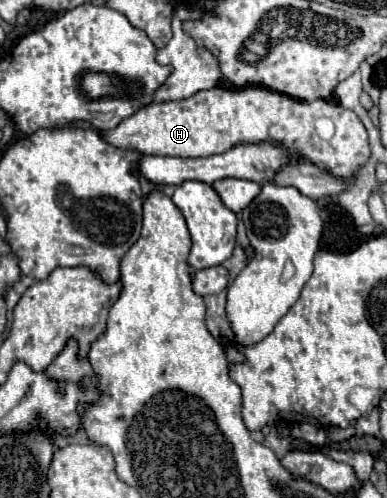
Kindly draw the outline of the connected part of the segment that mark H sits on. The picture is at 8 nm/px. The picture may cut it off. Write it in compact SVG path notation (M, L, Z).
M248 85L242 89L214 87L208 91L198 91L196 95L180 101L162 101L138 109L132 117L124 119L116 129L102 131L104 139L120 149L138 149L142 155L172 155L172 157L206 157L214 153L224 153L238 143L256 143L256 141L282 141L292 153L302 155L312 161L316 167L330 171L340 179L350 179L360 165L370 157L368 135L358 119L358 115L342 105L336 105L326 99L300 101L290 95L278 93L268 87Z

